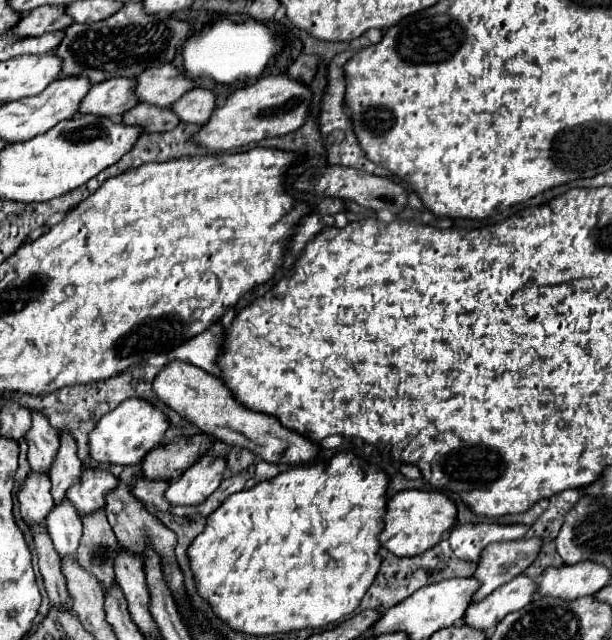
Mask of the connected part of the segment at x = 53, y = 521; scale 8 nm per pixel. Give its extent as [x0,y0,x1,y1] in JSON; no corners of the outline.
[45,499,81,557]

